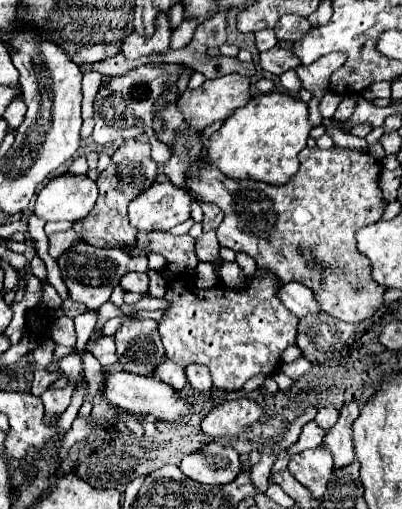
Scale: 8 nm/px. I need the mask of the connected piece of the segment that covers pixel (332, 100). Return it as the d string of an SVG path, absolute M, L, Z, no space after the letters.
M327 93L325 97L323 97L323 101L321 101L321 115L323 117L333 117L333 113L335 113L335 109L337 109L337 105L341 103L341 95L337 95L337 93Z

